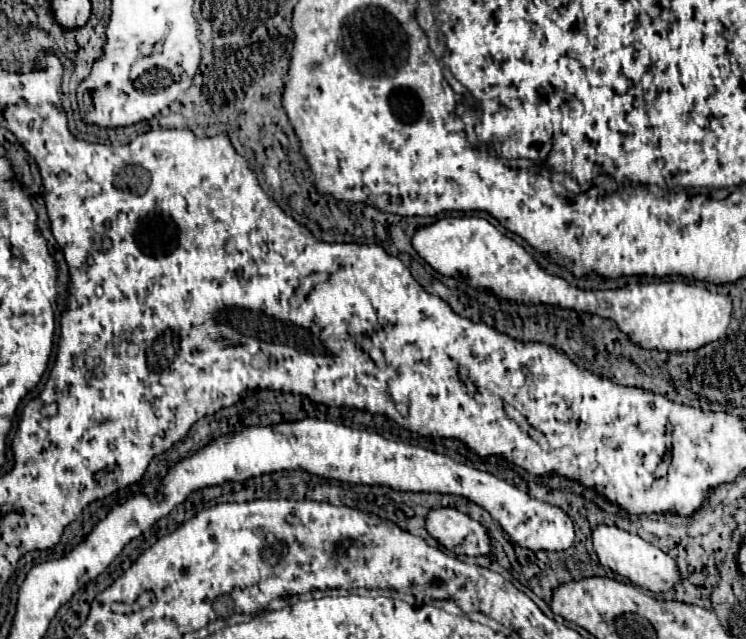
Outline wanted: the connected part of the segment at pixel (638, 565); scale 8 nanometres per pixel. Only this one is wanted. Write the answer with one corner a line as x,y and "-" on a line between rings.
603,524
593,530
593,546
595,546
599,562
603,566
609,566
615,574
629,578
635,586
641,586
649,592
655,592
655,594
669,592
681,580
681,572
679,572
677,562
669,554
659,550
657,546
639,538
637,534
629,534
625,530
615,528
615,526

